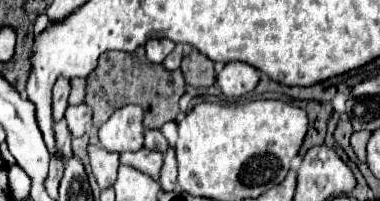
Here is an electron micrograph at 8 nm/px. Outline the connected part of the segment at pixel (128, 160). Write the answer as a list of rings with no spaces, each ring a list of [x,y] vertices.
[[[143,147],[143,149],[133,151],[133,153],[121,153],[121,165],[131,165],[131,167],[147,173],[149,177],[157,179],[161,165],[163,165],[163,155]]]

